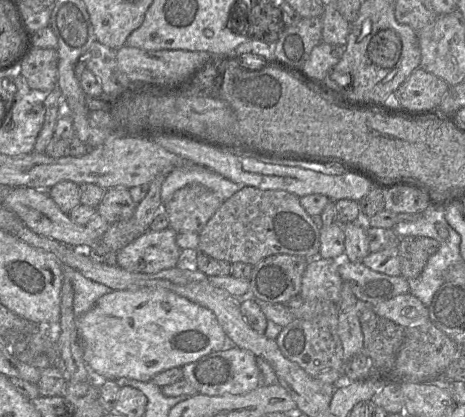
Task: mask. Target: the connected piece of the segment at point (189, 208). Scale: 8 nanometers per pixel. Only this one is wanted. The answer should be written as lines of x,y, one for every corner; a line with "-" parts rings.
190,184
176,191
163,208
167,212
169,227
177,234
200,233
223,202
211,189

